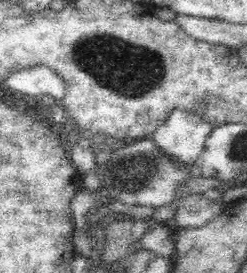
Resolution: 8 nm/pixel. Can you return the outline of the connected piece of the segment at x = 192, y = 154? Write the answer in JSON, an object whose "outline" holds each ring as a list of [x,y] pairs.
{"outline":[[[175,109],[149,138],[161,155],[176,164],[176,168],[193,174],[199,168],[205,138],[212,127],[195,113]]]}

